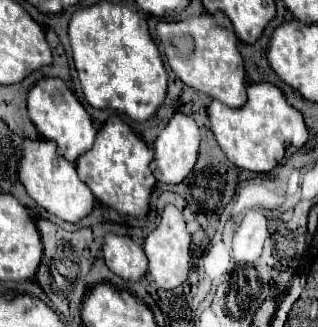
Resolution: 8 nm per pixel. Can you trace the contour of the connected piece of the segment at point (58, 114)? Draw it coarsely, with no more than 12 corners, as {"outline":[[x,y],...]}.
{"outline":[[58,77],[28,93],[28,115],[72,163],[96,129]]}

